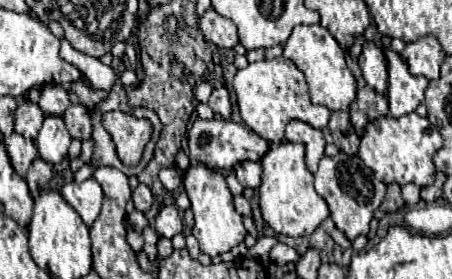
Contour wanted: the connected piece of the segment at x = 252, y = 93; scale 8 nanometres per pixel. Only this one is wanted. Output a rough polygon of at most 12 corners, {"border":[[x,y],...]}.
{"border":[[285,57],[249,63],[233,79],[243,125],[271,145],[291,119],[315,129],[331,111],[309,101]]}

